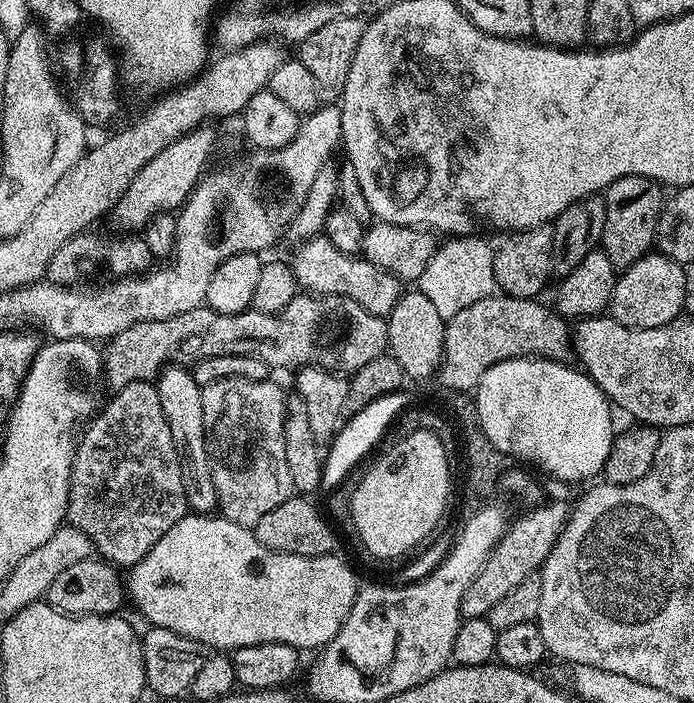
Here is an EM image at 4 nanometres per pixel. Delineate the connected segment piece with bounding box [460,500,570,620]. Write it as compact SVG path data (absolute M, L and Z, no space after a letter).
M552 500L549 502L549 504L541 503L539 506L541 508L536 508L533 510L533 512L528 512L525 514L525 516L520 516L511 521L510 527L507 532L505 532L504 536L500 541L494 546L494 550L490 554L490 558L487 562L482 566L482 570L478 574L478 578L472 583L471 586L466 590L466 594L462 598L462 606L460 607L460 615L463 617L463 619L469 620L470 618L478 618L479 616L487 617L488 611L492 609L497 602L501 601L502 598L506 598L506 594L510 594L510 590L514 590L514 586L519 586L521 582L526 582L526 578L530 578L531 576L537 575L540 571L540 567L543 566L543 564L546 562L546 558L550 554L550 550L554 550L554 546L558 542L558 538L562 534L562 530L566 526L566 522L568 521L568 517L570 515L570 508L569 505L564 505L562 501L560 500Z

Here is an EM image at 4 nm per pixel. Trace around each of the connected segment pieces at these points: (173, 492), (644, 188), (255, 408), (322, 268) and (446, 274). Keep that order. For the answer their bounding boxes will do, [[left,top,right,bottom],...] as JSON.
[[66,380,190,566],[599,176,666,270],[201,378,294,529],[290,234,402,318],[418,235,496,321]]

